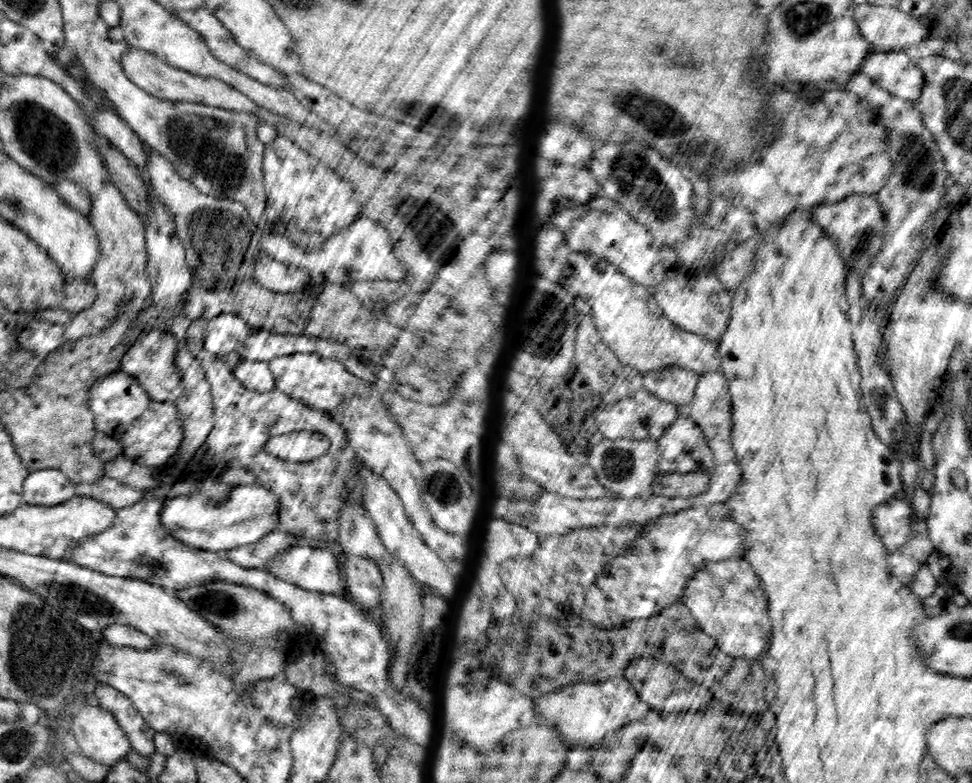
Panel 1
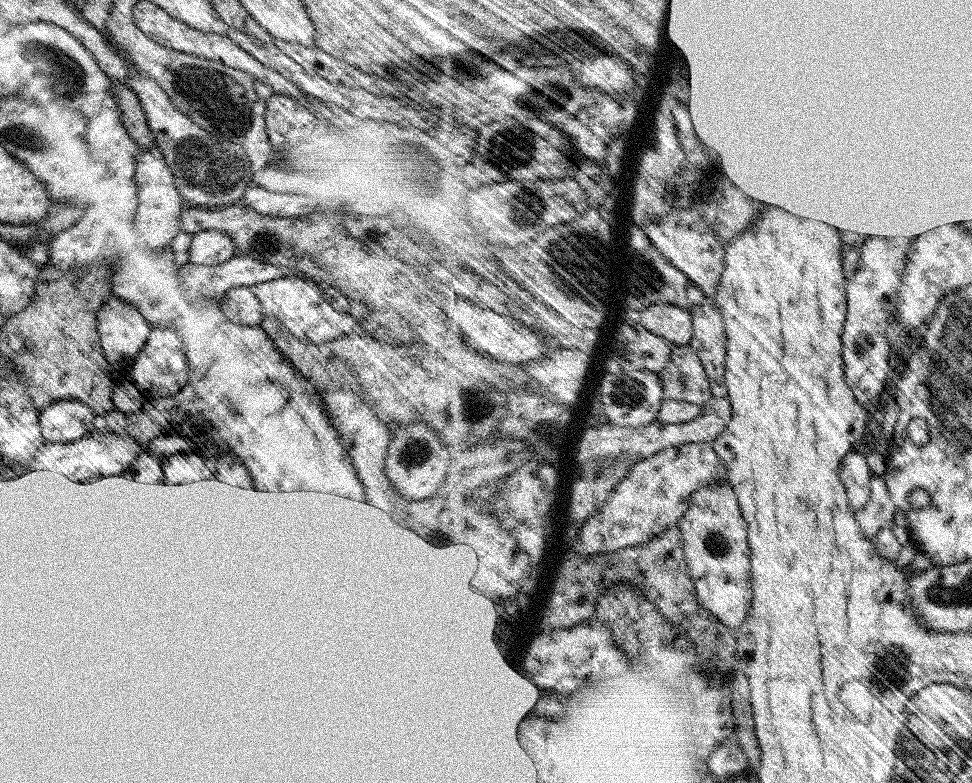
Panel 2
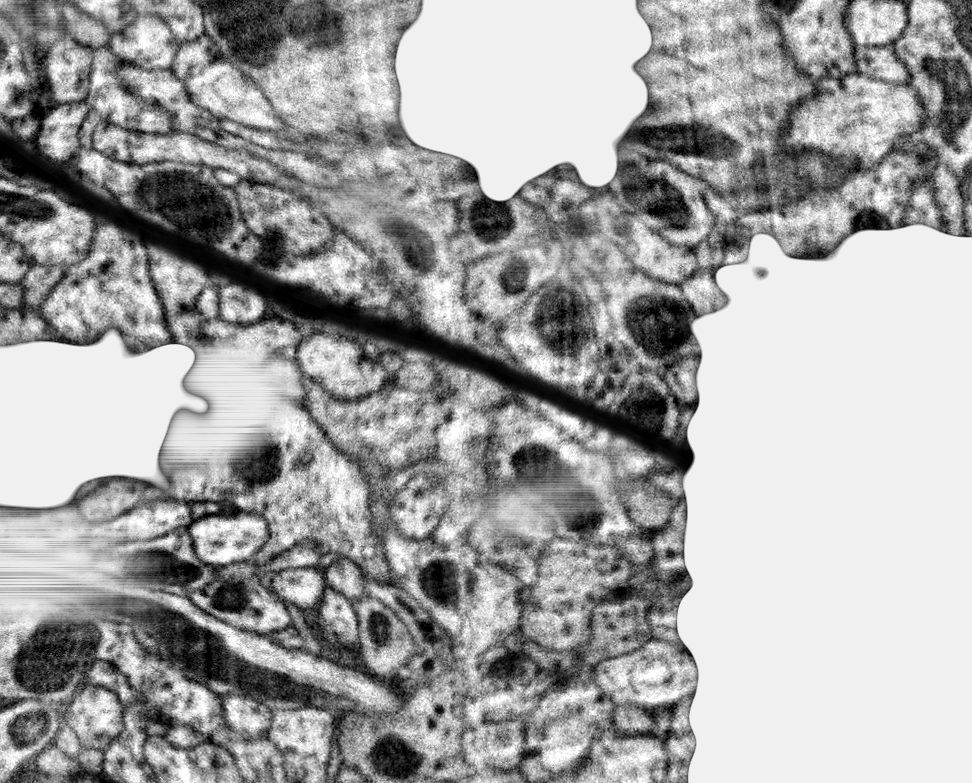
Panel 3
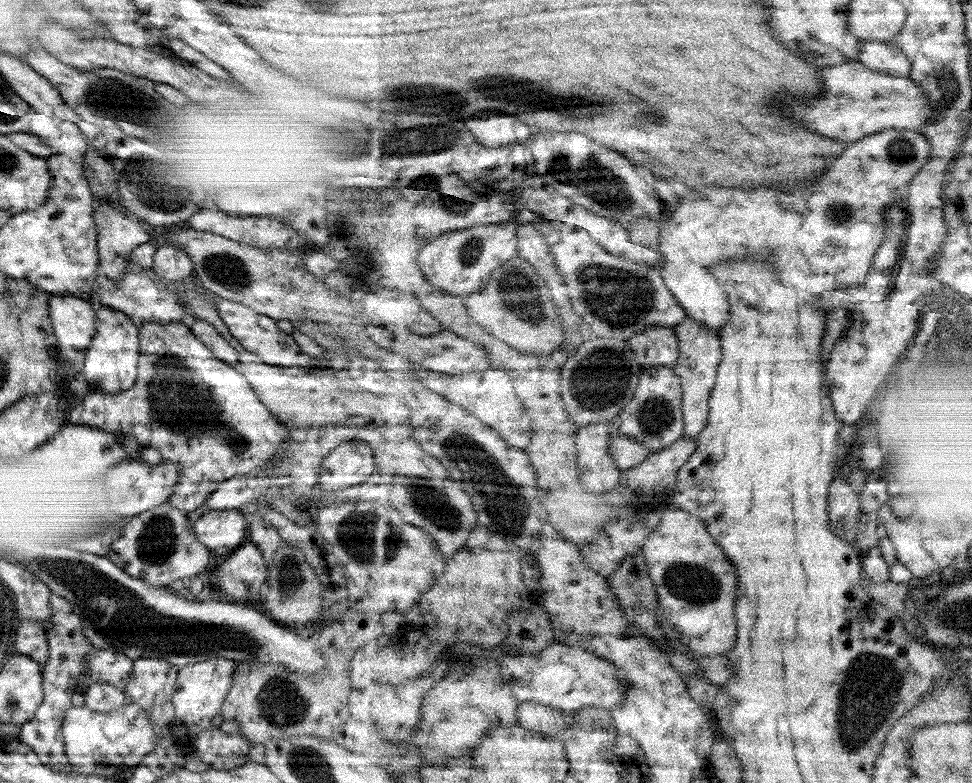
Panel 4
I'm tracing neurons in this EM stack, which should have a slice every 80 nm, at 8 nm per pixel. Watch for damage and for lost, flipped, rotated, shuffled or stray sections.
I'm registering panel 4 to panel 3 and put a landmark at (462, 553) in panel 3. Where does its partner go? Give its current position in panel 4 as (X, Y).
(387, 510)

